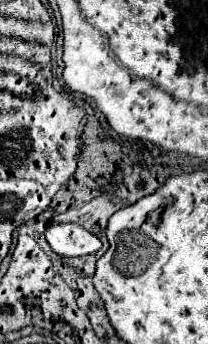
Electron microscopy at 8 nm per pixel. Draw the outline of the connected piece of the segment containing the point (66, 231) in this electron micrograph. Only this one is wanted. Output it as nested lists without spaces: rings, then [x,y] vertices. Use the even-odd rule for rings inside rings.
[[[53,223],[45,229],[45,235],[51,249],[65,257],[81,257],[101,247],[101,241],[77,223]]]

